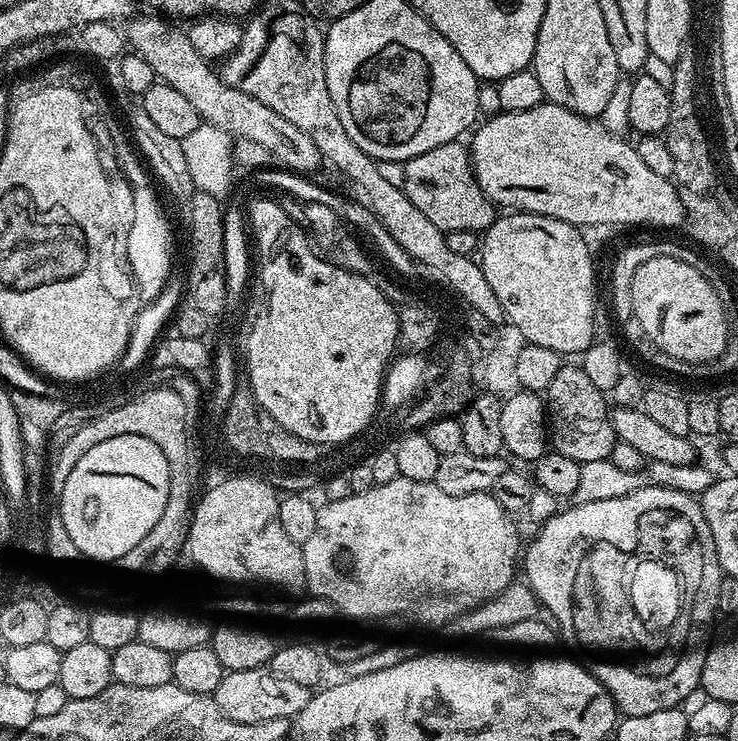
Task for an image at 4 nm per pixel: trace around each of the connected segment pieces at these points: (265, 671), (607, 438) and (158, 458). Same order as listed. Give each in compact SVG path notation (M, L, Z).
M265 666L254 670L225 671L222 682L218 682L214 699L218 710L222 710L222 714L234 722L267 722L269 718L291 721L302 710L306 710L306 702L310 702L313 695L313 689L278 676L271 667Z
M565 363L558 370L558 374L554 374L554 382L550 382L546 390L546 427L550 433L551 451L566 454L566 458L574 458L574 462L579 464L609 459L617 441L610 415L610 404L605 393L594 386L583 369L575 363L574 365Z
M119 436L106 438L106 442L98 442L94 450L86 450L82 458L70 470L64 485L58 489L60 508L58 514L62 518L62 526L66 526L66 534L74 546L88 560L97 562L113 562L134 549L142 538L158 523L162 510L166 507L167 495L170 494L170 466L166 455L150 438L141 436Z

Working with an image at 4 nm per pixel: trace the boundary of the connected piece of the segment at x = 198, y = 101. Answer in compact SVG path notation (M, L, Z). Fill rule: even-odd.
M136 14L127 21L127 47L150 62L150 70L154 70L157 81L174 86L174 90L181 92L194 105L194 110L198 110L203 123L226 130L236 140L249 140L258 142L258 146L266 146L269 157L285 164L293 173L312 174L316 167L321 167L318 146L314 146L312 139L302 134L294 122L282 118L282 114L270 110L270 106L258 102L258 98L246 94L244 89L226 86L226 82L220 79L219 71L202 54L198 54L198 50L194 50L183 27L175 28L172 25L175 23L159 15L148 15L152 16Z

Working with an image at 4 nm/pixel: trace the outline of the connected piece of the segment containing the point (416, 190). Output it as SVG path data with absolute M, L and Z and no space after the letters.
M453 142L434 146L434 150L426 150L426 154L403 161L402 187L406 198L410 198L410 202L414 202L414 206L418 206L418 210L422 210L422 214L426 214L426 218L438 226L438 230L470 230L483 234L496 220L498 208L478 186L476 175L472 173L469 149L462 145Z

